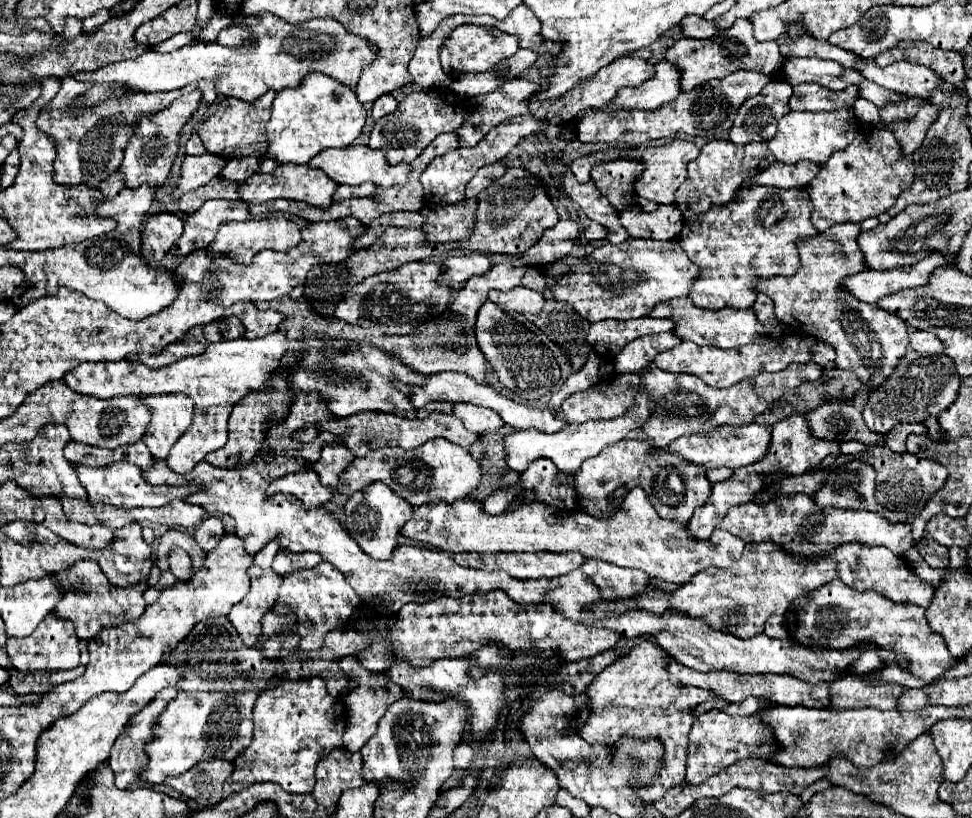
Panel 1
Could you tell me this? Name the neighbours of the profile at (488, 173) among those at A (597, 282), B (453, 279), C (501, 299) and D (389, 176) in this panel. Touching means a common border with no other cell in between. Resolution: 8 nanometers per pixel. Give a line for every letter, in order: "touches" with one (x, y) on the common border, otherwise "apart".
A: apart
B: apart
C: apart
D: apart

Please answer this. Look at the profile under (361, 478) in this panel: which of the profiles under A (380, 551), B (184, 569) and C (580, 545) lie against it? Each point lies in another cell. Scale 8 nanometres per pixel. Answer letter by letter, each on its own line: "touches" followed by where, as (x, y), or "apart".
A: touches (386, 486)
B: apart
C: touches (440, 500)

